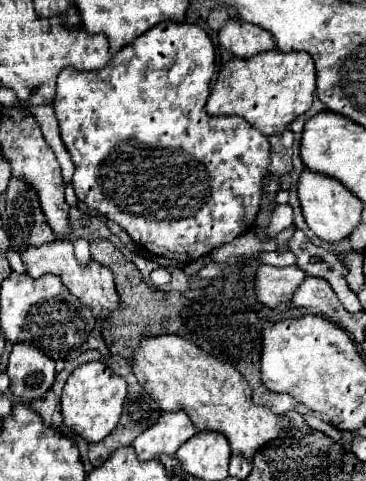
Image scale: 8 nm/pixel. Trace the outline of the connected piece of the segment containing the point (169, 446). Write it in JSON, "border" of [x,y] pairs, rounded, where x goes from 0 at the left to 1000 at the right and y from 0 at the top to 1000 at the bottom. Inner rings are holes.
{"border":[[[456,857],[363,915],[380,956],[434,952],[440,944],[478,944],[533,902],[533,886],[505,857]]]}

